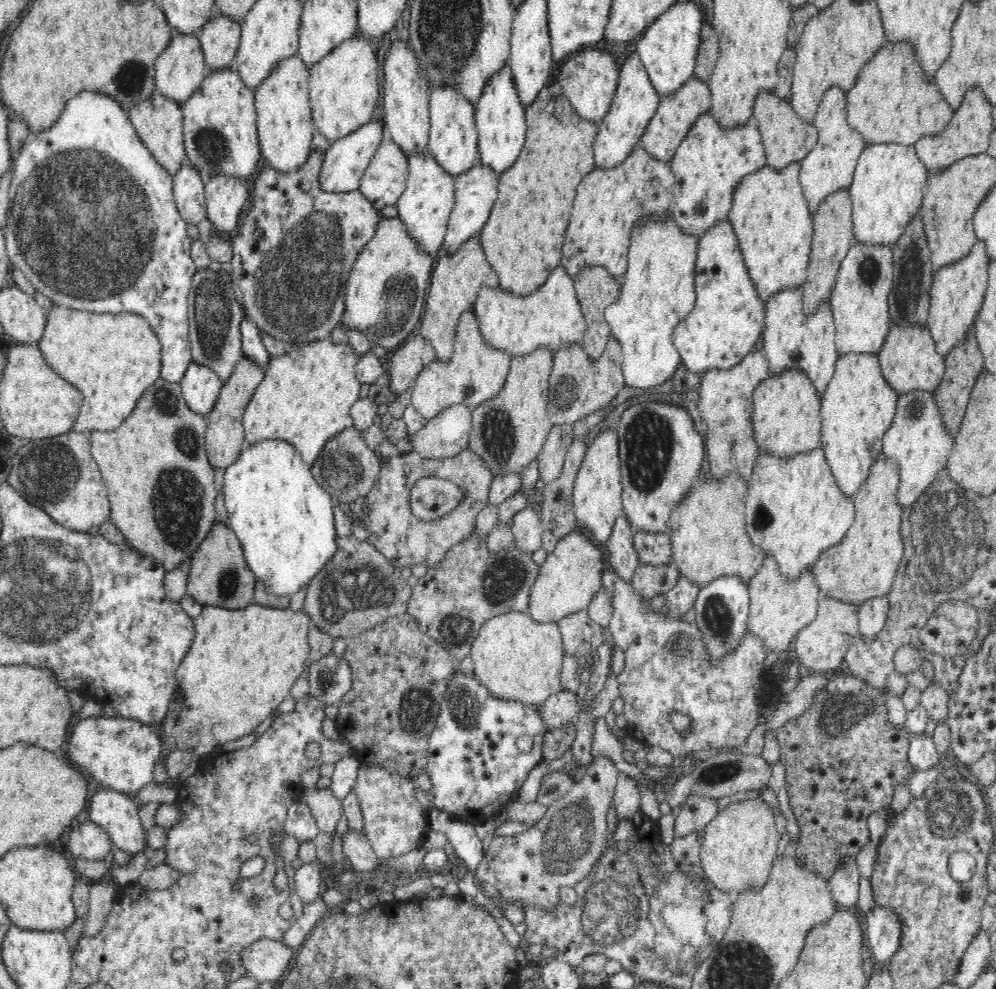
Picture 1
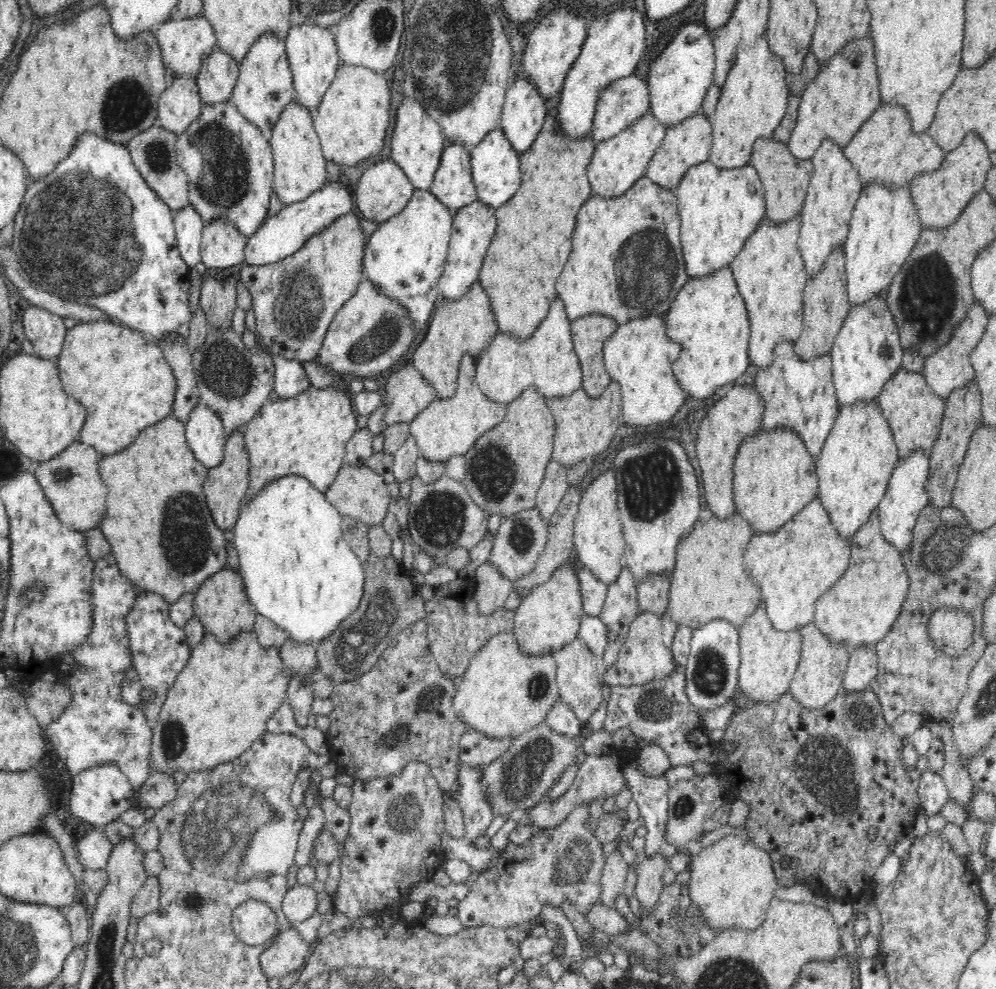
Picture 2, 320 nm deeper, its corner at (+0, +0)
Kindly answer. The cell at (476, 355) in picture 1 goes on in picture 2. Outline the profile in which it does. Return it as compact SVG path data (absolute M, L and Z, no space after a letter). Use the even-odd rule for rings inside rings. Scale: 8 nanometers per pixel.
M469 355L462 357L457 378L457 388L452 398L436 398L424 408L409 424L409 434L418 445L419 454L426 460L446 462L452 456L466 454L474 442L504 420L506 404L490 400L480 390L475 377L475 359Z

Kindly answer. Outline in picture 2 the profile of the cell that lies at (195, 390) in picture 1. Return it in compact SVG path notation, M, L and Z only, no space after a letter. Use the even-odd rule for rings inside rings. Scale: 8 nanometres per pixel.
M202 401L185 424L185 437L196 460L206 468L216 468L224 458L226 436L222 419Z

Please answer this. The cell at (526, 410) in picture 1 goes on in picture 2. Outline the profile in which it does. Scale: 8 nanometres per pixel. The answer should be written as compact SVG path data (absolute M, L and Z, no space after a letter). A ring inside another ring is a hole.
M528 387L516 400L507 405L507 413L500 424L484 432L474 446L464 454L466 474L462 484L472 500L488 514L504 517L514 516L516 512L537 506L537 491L542 485L546 464L552 459L555 420L548 408L546 399L537 388Z

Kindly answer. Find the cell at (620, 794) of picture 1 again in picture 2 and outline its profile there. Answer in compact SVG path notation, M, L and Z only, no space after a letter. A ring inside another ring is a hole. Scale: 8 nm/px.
M616 849L605 859L599 902L606 908L615 908L616 898L622 894L626 878L628 878L628 863Z

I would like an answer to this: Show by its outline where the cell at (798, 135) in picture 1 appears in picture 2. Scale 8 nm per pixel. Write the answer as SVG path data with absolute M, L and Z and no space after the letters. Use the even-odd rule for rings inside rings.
M760 138L754 143L749 164L756 169L762 181L766 218L780 225L800 216L813 170L812 161L798 160L786 144L776 142L775 138Z

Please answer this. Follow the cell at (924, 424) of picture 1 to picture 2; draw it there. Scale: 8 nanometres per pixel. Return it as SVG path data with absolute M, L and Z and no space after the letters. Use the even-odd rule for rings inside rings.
M914 450L906 458L899 458L879 504L879 523L884 538L902 555L912 544L912 532L922 508L929 504L926 484L929 477L929 455Z

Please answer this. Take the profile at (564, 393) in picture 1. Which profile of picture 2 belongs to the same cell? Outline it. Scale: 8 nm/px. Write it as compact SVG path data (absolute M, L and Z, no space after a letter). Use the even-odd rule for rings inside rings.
M613 380L598 398L588 396L583 387L568 396L548 398L547 405L555 420L551 458L568 468L582 460L591 462L596 456L606 452L618 430L618 425L622 422L621 400L621 386Z

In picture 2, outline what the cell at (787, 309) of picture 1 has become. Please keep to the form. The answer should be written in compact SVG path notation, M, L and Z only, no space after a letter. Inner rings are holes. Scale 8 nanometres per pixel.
M783 341L774 350L772 364L768 364L768 368L758 369L754 385L764 403L761 429L791 428L816 459L822 452L838 411L832 359L831 355L824 355L804 361L795 352L794 343Z

